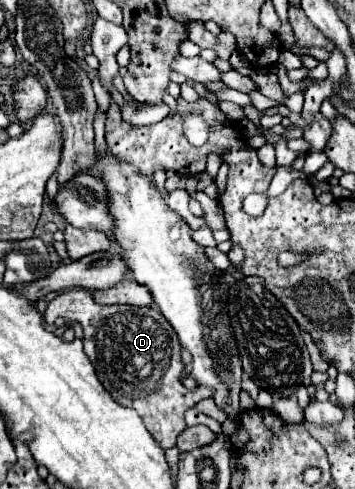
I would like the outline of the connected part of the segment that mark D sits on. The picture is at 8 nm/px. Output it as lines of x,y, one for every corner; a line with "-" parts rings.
72,289
62,291
54,301
48,303
46,309
46,321
52,325
54,319
64,317
70,321
78,321
84,329
84,353
92,361
100,383
106,387
106,391
112,395
116,403
122,407
136,409
142,421
146,423
146,429
150,435
160,443
162,449
169,449
176,445
178,435
186,428
184,423
184,411
192,409
202,399
208,399
214,395
214,389
208,387
196,387
194,391
186,389
180,381
180,375
184,371
184,363
180,357
180,343
178,335
174,333
172,325
162,317
158,307
134,307
134,305
98,305
88,289

